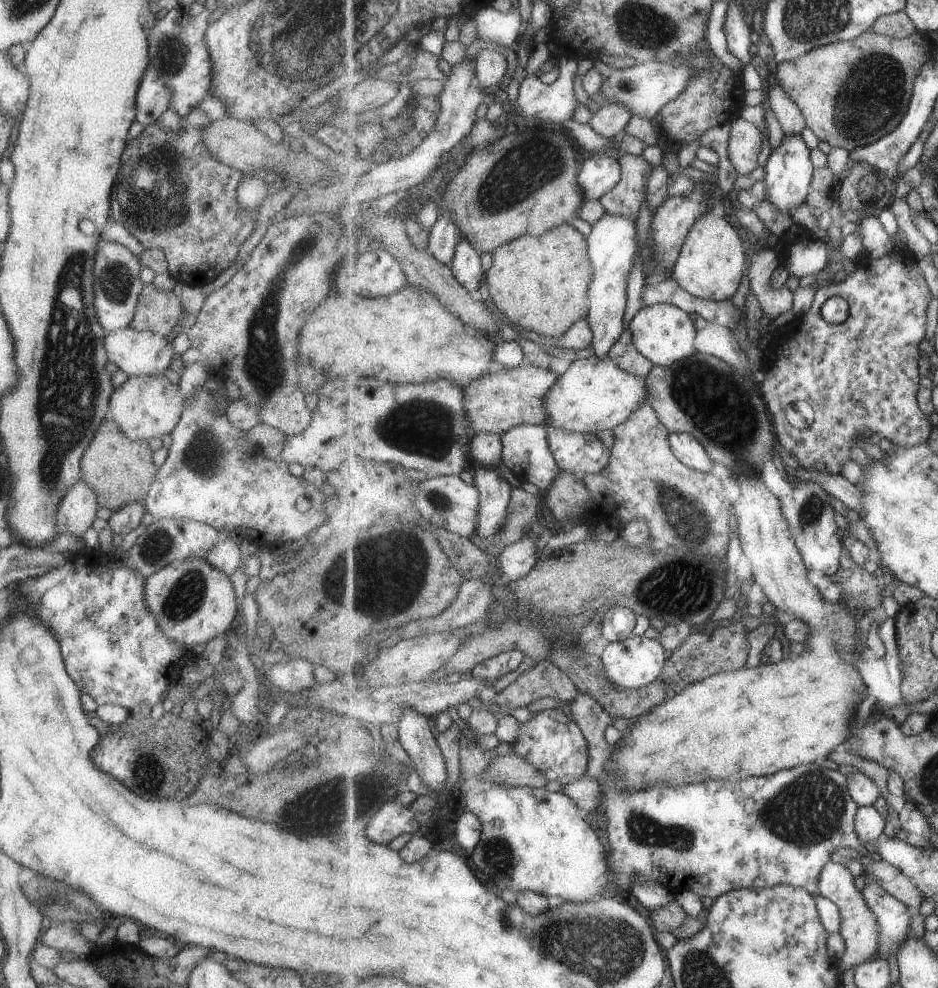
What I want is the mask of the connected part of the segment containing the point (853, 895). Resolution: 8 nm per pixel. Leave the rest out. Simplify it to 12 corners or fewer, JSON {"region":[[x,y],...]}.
{"region":[[830,862],[820,892],[842,909],[842,972],[880,954],[878,916],[846,864]]}

